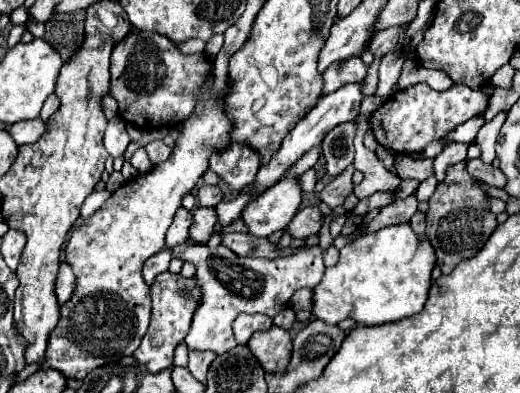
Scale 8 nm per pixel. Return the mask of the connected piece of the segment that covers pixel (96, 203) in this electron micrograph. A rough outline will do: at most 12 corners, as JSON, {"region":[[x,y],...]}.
{"region":[[108,189],[94,191],[82,205],[82,219],[106,203],[112,193]]}

